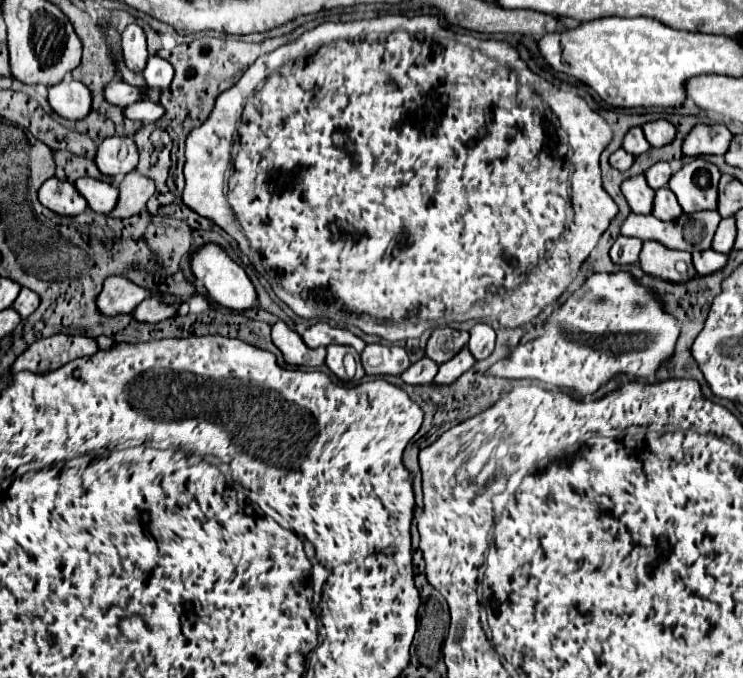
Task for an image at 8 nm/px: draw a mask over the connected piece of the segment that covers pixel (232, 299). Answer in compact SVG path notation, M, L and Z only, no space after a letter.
M203 243L191 253L191 271L199 283L207 289L209 297L217 301L223 307L229 307L233 311L251 309L257 305L257 293L253 283L249 281L247 273L227 255L227 251L217 243Z

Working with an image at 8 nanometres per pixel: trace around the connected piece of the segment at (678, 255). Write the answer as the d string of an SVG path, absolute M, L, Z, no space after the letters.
M651 239L643 243L639 265L643 267L645 273L667 281L675 281L675 283L683 283L697 273L691 263L691 253L671 251L669 247L665 249L663 245Z

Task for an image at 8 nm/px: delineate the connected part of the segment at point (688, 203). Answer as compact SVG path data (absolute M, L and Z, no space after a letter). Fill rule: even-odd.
M695 157L671 175L669 189L675 193L679 205L687 213L695 213L701 209L717 209L719 177L721 173L713 163Z

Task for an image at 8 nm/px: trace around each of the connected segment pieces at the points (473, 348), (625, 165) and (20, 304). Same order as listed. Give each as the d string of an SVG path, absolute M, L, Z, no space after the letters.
M477 323L473 325L473 329L469 331L469 351L475 359L485 359L491 355L493 347L495 347L495 331L489 323Z
M619 147L611 157L609 157L609 163L611 163L611 167L615 167L615 169L619 169L619 171L625 171L625 169L629 169L631 165L633 165L633 155L627 155L627 151L623 151L623 147Z
M23 287L21 293L19 293L19 297L17 297L15 303L13 303L13 309L25 319L25 317L29 317L37 307L39 307L39 295L35 295L35 291Z

